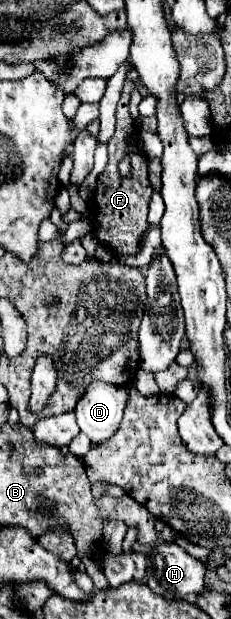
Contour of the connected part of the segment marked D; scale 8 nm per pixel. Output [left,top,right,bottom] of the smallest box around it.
[75,380,129,444]

